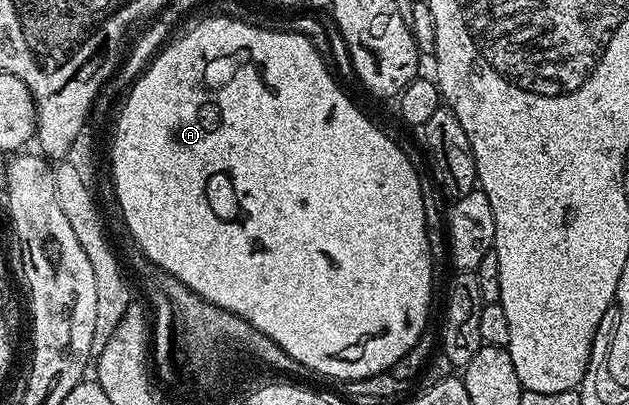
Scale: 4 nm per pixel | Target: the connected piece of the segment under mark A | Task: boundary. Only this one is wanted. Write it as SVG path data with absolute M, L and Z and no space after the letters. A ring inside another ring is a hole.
M212 16L209 20L200 20L185 36L177 35L171 42L160 49L153 57L151 64L128 88L123 97L124 105L120 108L120 117L116 120L116 133L112 136L112 180L116 183L116 200L120 203L120 212L124 215L124 224L132 235L131 243L143 252L150 263L166 271L178 279L179 282L192 287L199 287L212 300L221 300L227 308L246 310L253 326L262 333L269 335L274 342L298 362L305 364L312 374L321 372L324 376L333 376L336 380L355 382L358 378L370 378L374 374L386 371L402 354L411 350L418 342L420 335L429 327L428 307L432 304L432 269L434 263L431 258L430 243L427 241L426 214L423 210L422 176L416 173L412 160L356 105L357 101L340 89L338 82L326 70L326 62L314 50L310 38L293 32L282 32L279 28L266 28L255 22L247 24L244 20L235 20L232 16Z

